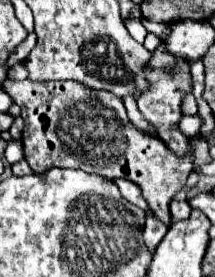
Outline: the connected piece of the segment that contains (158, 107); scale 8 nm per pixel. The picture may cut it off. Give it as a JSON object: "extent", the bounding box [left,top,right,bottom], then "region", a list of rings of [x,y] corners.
{"extent":[137,40,191,156],"region":[[[161,40],[161,44],[151,52],[151,60],[147,66],[143,66],[143,74],[147,78],[149,88],[137,98],[137,106],[143,114],[143,118],[155,126],[157,136],[179,156],[187,152],[189,138],[179,130],[181,120],[181,102],[183,96],[191,94],[191,62],[185,58],[177,58],[167,50],[167,42]]]}

